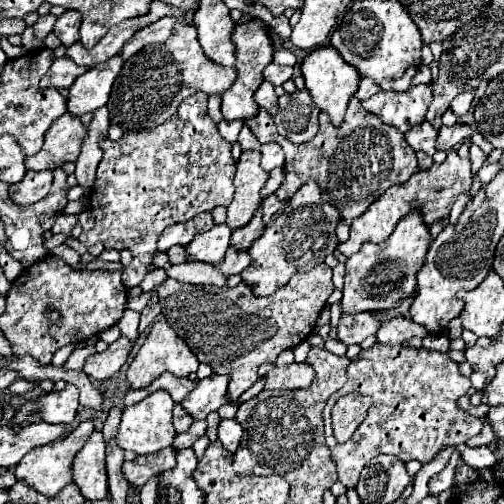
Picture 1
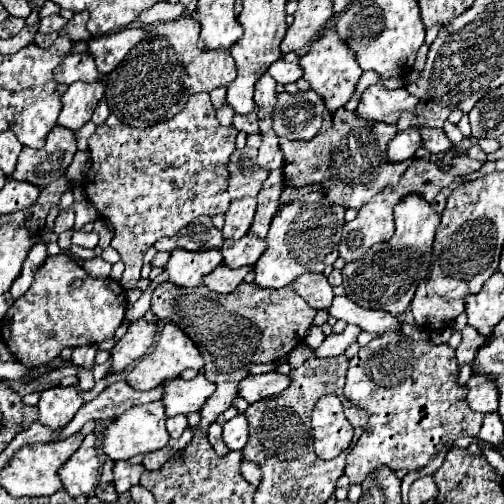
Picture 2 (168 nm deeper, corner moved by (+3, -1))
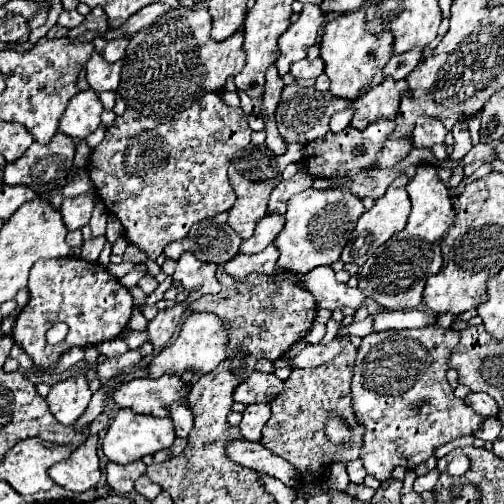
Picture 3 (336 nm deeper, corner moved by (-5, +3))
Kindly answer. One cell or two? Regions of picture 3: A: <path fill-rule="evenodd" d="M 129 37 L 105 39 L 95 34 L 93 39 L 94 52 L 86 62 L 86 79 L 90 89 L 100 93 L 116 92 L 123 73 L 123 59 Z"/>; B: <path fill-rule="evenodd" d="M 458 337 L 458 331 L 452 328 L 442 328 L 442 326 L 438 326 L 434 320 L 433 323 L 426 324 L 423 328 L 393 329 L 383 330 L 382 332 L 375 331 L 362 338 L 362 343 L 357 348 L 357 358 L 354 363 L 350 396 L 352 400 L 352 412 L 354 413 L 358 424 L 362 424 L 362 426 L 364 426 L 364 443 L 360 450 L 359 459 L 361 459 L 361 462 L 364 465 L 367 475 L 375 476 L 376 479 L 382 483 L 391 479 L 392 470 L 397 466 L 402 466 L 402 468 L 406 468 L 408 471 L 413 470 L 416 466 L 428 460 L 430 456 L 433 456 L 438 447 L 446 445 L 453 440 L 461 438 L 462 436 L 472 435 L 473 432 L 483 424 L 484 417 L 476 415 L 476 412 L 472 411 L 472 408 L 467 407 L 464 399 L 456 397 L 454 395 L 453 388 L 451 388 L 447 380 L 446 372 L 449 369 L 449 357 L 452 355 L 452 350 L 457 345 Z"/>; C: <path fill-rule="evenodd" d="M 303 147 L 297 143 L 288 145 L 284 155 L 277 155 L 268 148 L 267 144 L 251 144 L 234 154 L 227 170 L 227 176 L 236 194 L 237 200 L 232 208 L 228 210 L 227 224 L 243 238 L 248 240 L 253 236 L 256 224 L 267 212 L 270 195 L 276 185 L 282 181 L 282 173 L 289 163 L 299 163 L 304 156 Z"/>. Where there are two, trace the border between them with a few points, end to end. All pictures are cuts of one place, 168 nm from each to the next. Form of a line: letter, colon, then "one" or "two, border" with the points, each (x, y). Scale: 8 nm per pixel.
A: two, border (94, 51), (97, 51), (106, 60), (111, 62), (122, 59)
B: one
C: one

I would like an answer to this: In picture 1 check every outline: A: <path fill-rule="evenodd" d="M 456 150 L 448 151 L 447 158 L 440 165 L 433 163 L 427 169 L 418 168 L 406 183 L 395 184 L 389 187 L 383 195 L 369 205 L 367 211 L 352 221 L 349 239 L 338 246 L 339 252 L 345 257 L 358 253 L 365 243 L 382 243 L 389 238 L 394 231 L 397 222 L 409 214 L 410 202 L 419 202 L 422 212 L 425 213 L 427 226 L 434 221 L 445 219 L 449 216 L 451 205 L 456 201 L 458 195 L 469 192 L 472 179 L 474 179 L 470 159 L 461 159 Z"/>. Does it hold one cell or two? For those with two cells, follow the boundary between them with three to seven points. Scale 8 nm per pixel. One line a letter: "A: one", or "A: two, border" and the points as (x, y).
A: one

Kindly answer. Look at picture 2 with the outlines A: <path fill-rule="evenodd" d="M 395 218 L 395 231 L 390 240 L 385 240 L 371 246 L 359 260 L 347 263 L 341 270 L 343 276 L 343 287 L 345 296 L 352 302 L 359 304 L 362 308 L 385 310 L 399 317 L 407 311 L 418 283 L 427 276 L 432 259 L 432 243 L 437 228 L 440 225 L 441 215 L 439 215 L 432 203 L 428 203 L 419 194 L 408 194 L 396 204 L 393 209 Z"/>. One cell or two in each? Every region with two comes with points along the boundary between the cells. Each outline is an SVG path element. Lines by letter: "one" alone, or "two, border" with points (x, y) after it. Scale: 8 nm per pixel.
A: one

